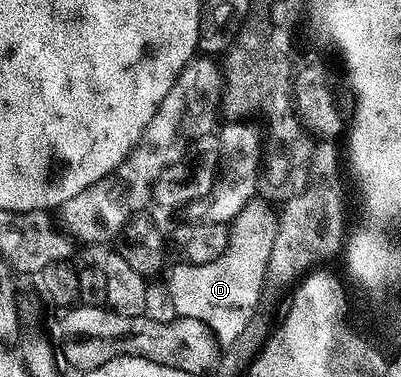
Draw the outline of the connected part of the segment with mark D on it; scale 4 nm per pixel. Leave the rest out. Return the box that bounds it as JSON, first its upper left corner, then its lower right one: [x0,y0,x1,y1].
[167,198,277,329]

